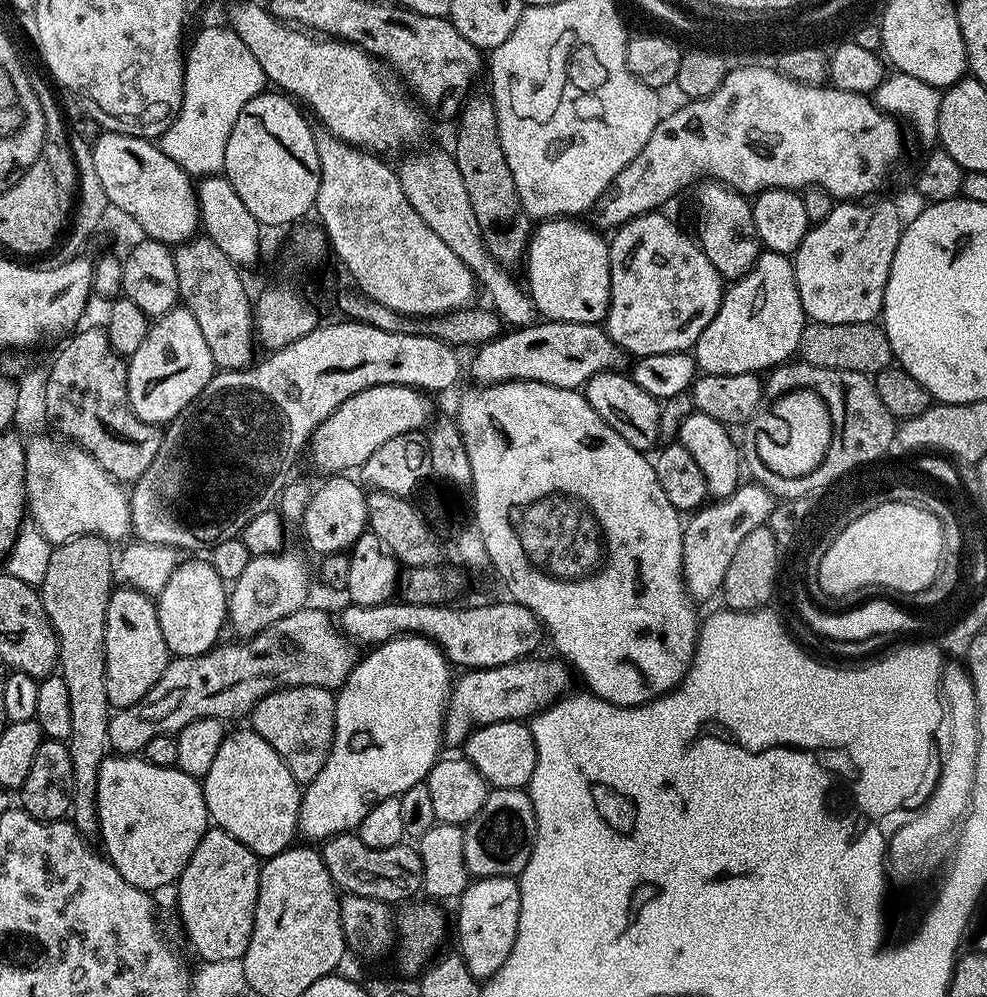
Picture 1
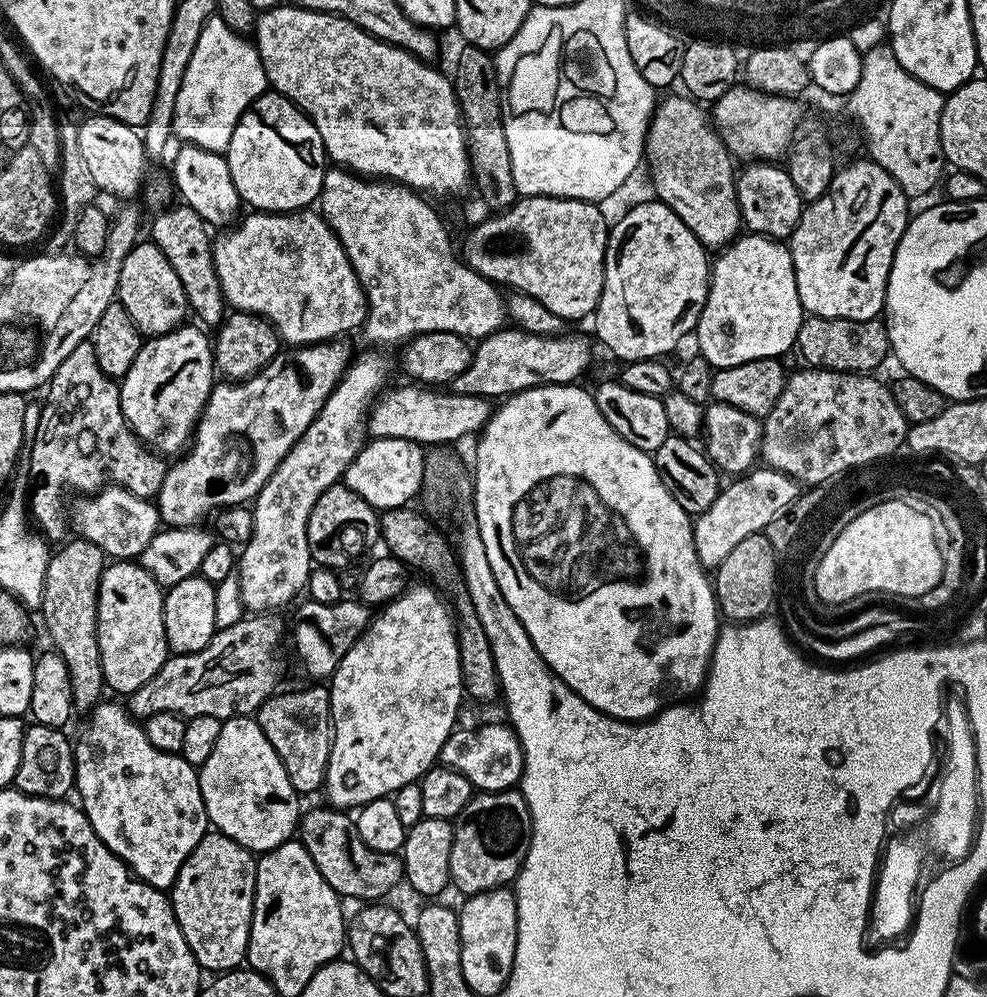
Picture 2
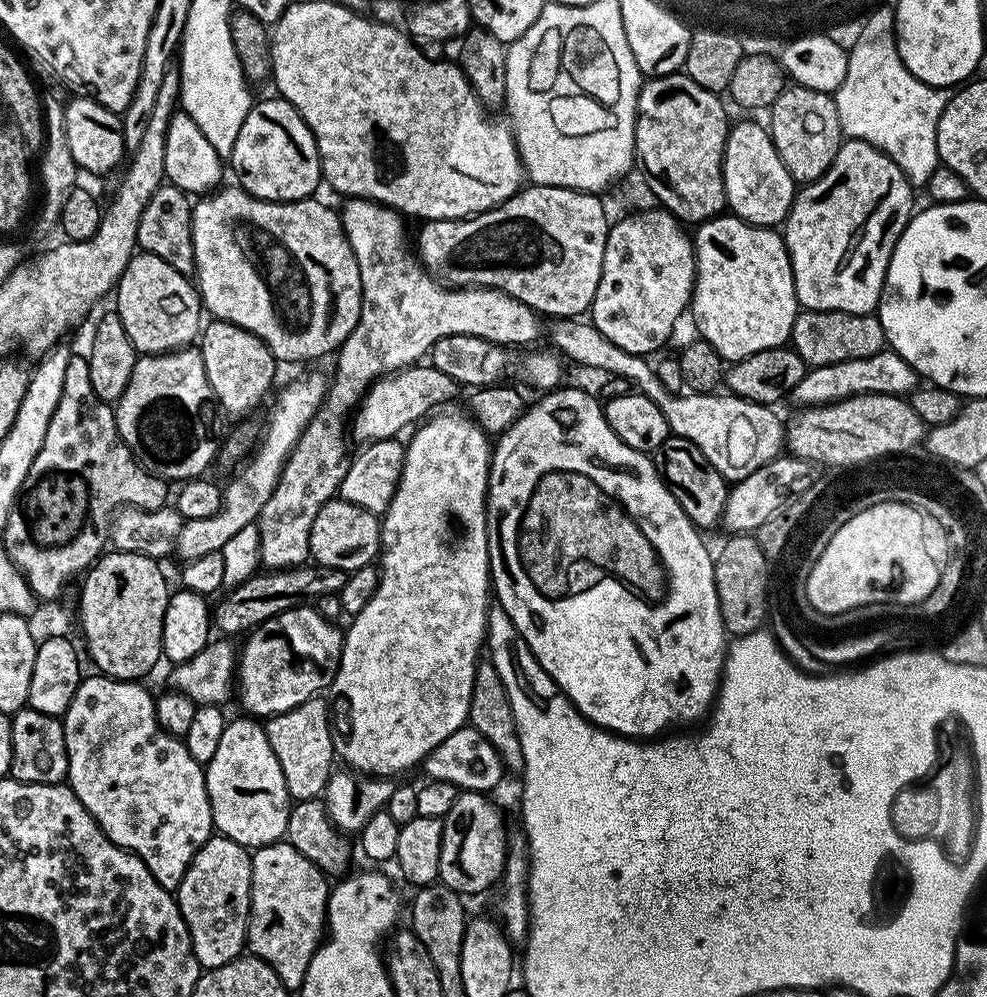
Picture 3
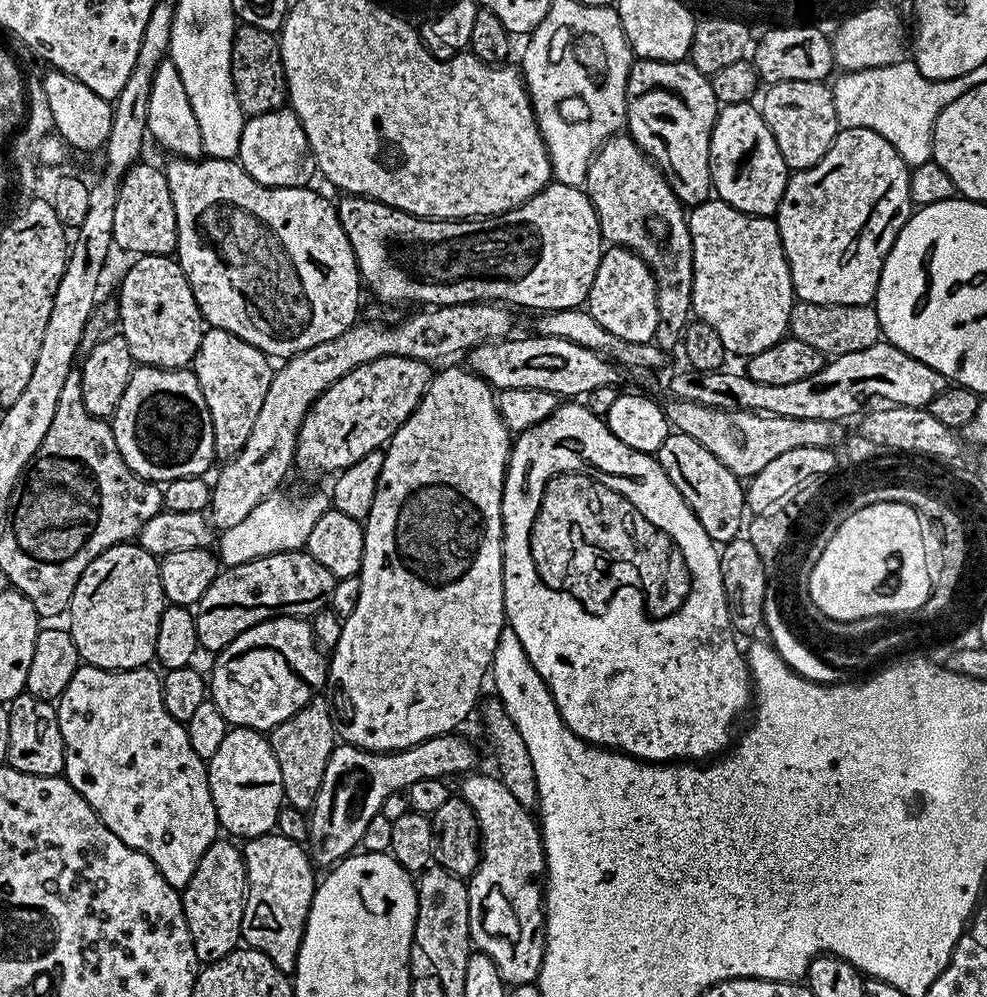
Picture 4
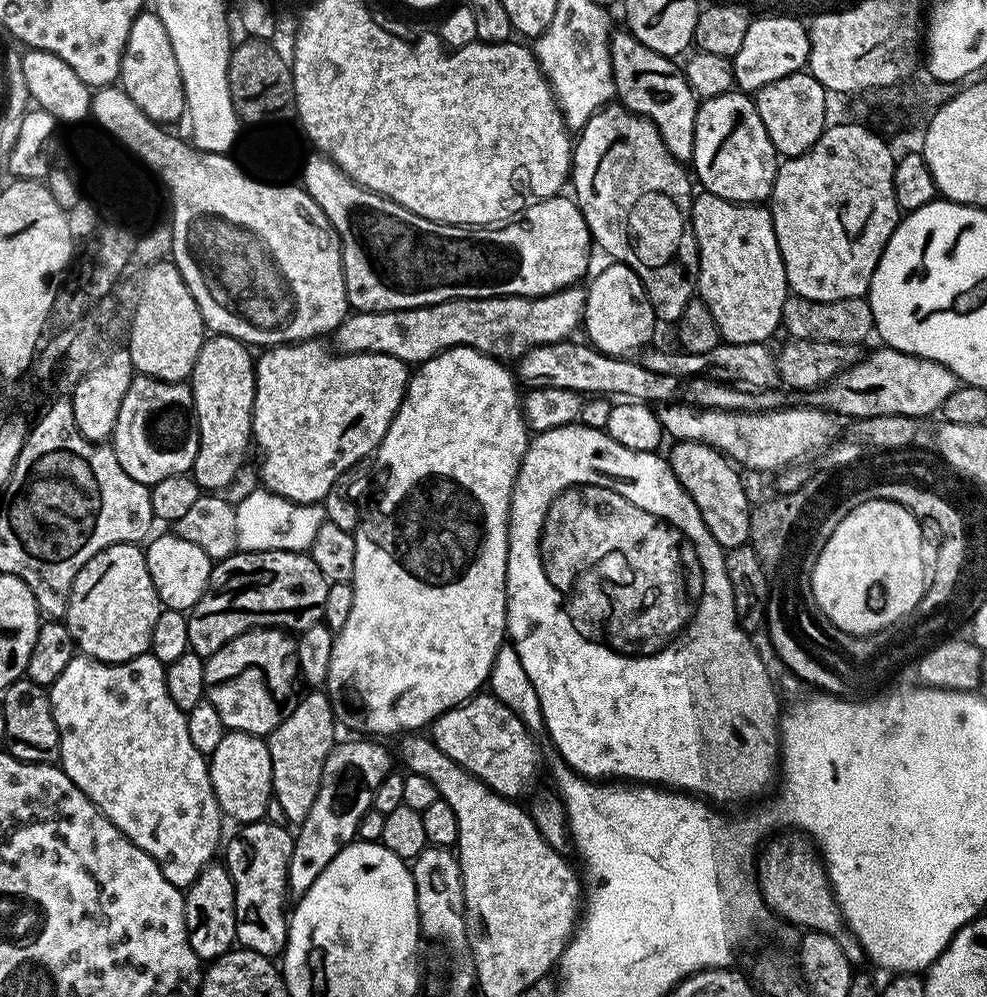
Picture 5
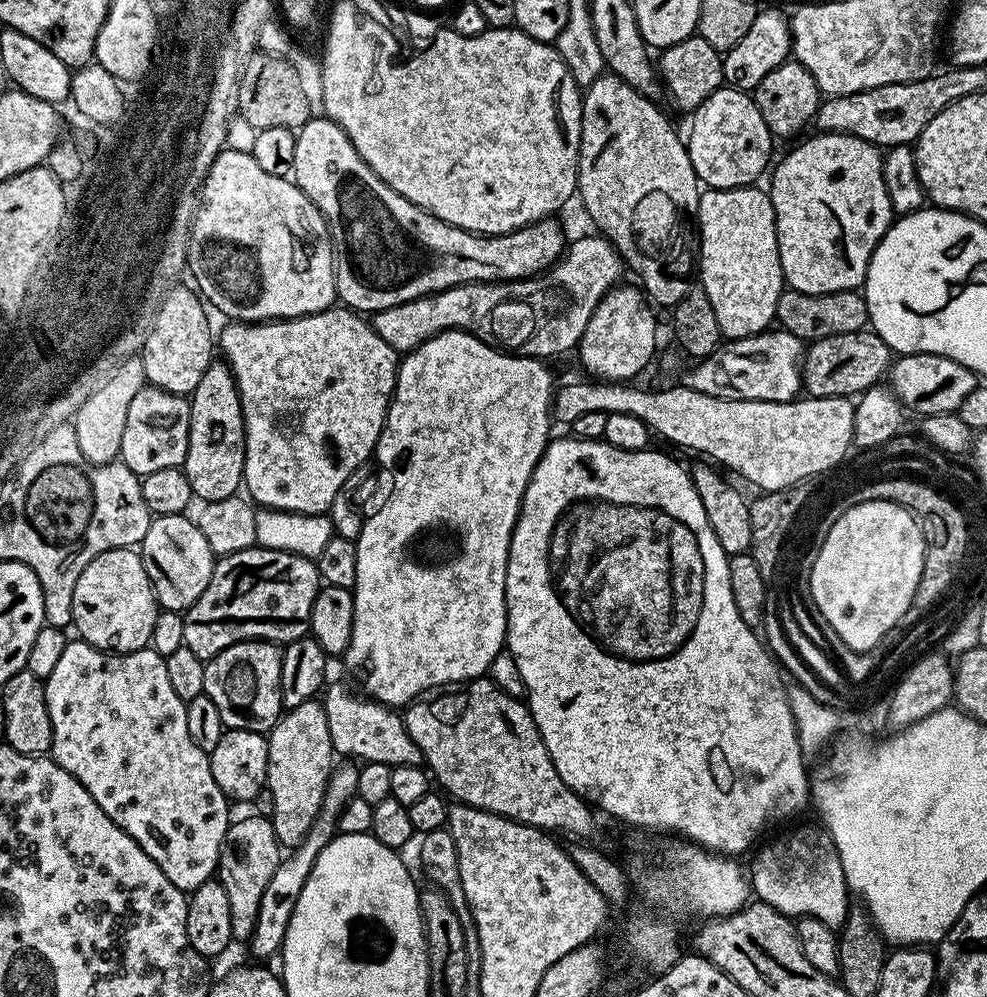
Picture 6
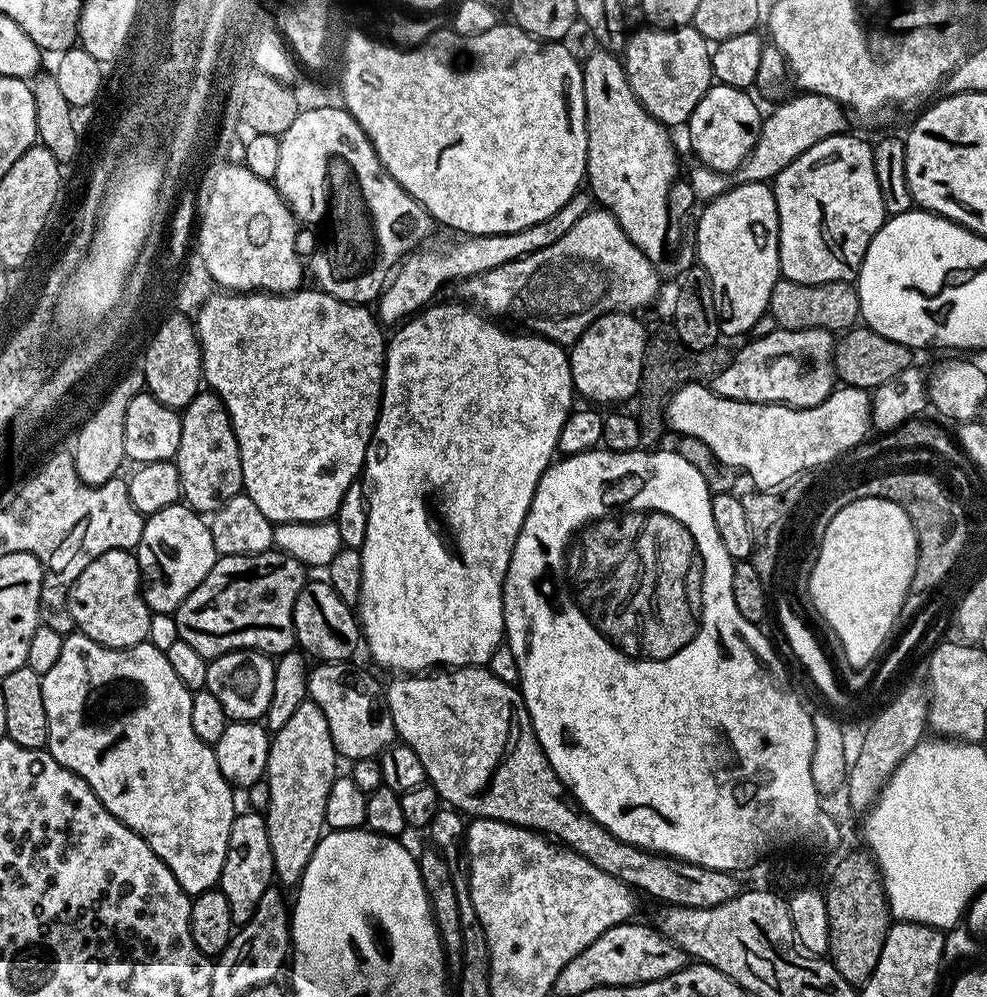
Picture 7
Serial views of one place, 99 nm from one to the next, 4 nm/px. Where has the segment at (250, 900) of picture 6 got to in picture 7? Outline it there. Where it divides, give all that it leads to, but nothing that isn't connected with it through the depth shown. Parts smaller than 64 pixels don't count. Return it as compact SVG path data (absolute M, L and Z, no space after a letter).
M244 810L230 826L230 842L226 846L226 862L218 885L219 892L230 902L230 914L233 925L245 924L258 906L258 898L273 887L274 858L270 854L270 834L268 821L263 815L251 810Z

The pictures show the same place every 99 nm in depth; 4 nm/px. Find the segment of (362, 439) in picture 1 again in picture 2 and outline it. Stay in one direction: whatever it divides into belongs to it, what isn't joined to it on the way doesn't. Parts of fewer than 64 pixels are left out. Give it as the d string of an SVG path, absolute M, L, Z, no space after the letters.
M428 386L412 387L416 388L389 387L376 397L366 425L373 437L406 438L421 446L452 446L463 436L475 437L483 432L492 417L494 404L491 399L451 390L433 390Z

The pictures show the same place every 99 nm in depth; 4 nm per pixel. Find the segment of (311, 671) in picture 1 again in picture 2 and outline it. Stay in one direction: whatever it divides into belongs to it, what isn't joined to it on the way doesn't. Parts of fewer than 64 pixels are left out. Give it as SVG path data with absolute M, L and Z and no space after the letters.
M280 614L249 615L229 629L217 631L212 641L202 650L169 655L162 670L158 670L158 674L154 674L154 678L150 678L146 686L132 693L131 715L147 718L154 714L172 712L185 718L209 716L222 722L235 716L252 716L260 709L262 702L281 687L280 675L284 672L284 664L280 659L284 656L284 640L286 644L286 624L284 628L284 620Z

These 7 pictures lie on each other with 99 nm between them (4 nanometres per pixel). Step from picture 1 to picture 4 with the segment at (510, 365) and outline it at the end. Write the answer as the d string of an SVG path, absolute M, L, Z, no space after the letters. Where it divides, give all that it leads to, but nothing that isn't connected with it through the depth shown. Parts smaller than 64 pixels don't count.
M383 356L368 364L359 364L350 370L350 374L338 378L338 382L325 390L308 409L296 439L295 467L304 472L324 471L336 474L358 462L358 458L366 458L366 454L383 449L402 426L402 422L406 422L406 418L410 418L410 414L416 411L433 375L434 368L429 361L405 356Z

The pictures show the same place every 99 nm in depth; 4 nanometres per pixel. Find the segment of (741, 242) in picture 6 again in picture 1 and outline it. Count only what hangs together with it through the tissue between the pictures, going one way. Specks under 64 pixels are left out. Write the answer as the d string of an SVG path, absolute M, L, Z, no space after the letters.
M761 251L758 262L741 280L731 281L727 285L718 314L702 330L694 349L697 369L701 373L717 376L718 374L763 373L787 361L788 356L797 351L806 323L804 307L796 285L796 270L793 261L785 253Z

